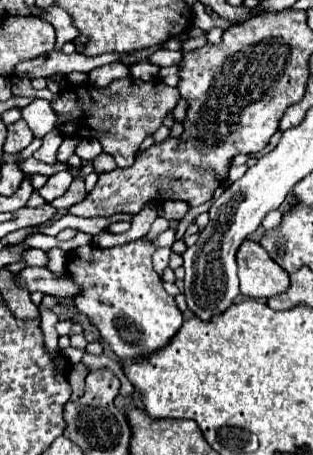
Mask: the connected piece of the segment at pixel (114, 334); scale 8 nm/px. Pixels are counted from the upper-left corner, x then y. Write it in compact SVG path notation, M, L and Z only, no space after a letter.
M159 216L151 232L135 242L109 250L87 244L69 254L69 274L81 286L81 292L73 298L75 308L89 316L91 324L101 332L101 338L125 362L139 362L165 348L183 324L175 300L163 290L163 282L151 266L151 256L155 252L151 238L167 228L169 220Z

